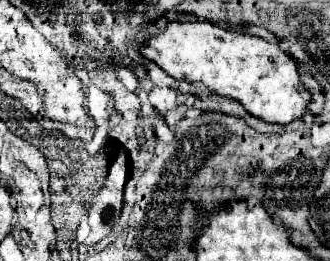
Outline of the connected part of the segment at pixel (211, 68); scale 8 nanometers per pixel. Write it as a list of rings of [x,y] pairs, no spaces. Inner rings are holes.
[[[169,22],[163,30],[149,36],[139,52],[175,80],[203,82],[211,92],[241,102],[249,114],[271,124],[289,124],[301,118],[311,100],[311,94],[299,80],[297,62],[277,42],[237,34],[213,22]]]

